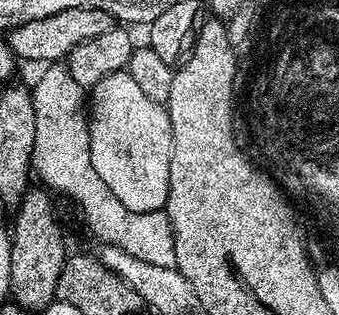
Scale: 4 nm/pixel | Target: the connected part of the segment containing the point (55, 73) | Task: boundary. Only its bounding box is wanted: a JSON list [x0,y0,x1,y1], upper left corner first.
[31,62,175,267]

